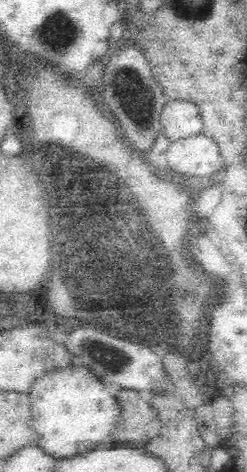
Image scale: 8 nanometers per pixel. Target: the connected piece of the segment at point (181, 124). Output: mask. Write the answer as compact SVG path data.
M169 101L160 114L161 133L170 142L198 135L203 131L201 108L189 101Z

